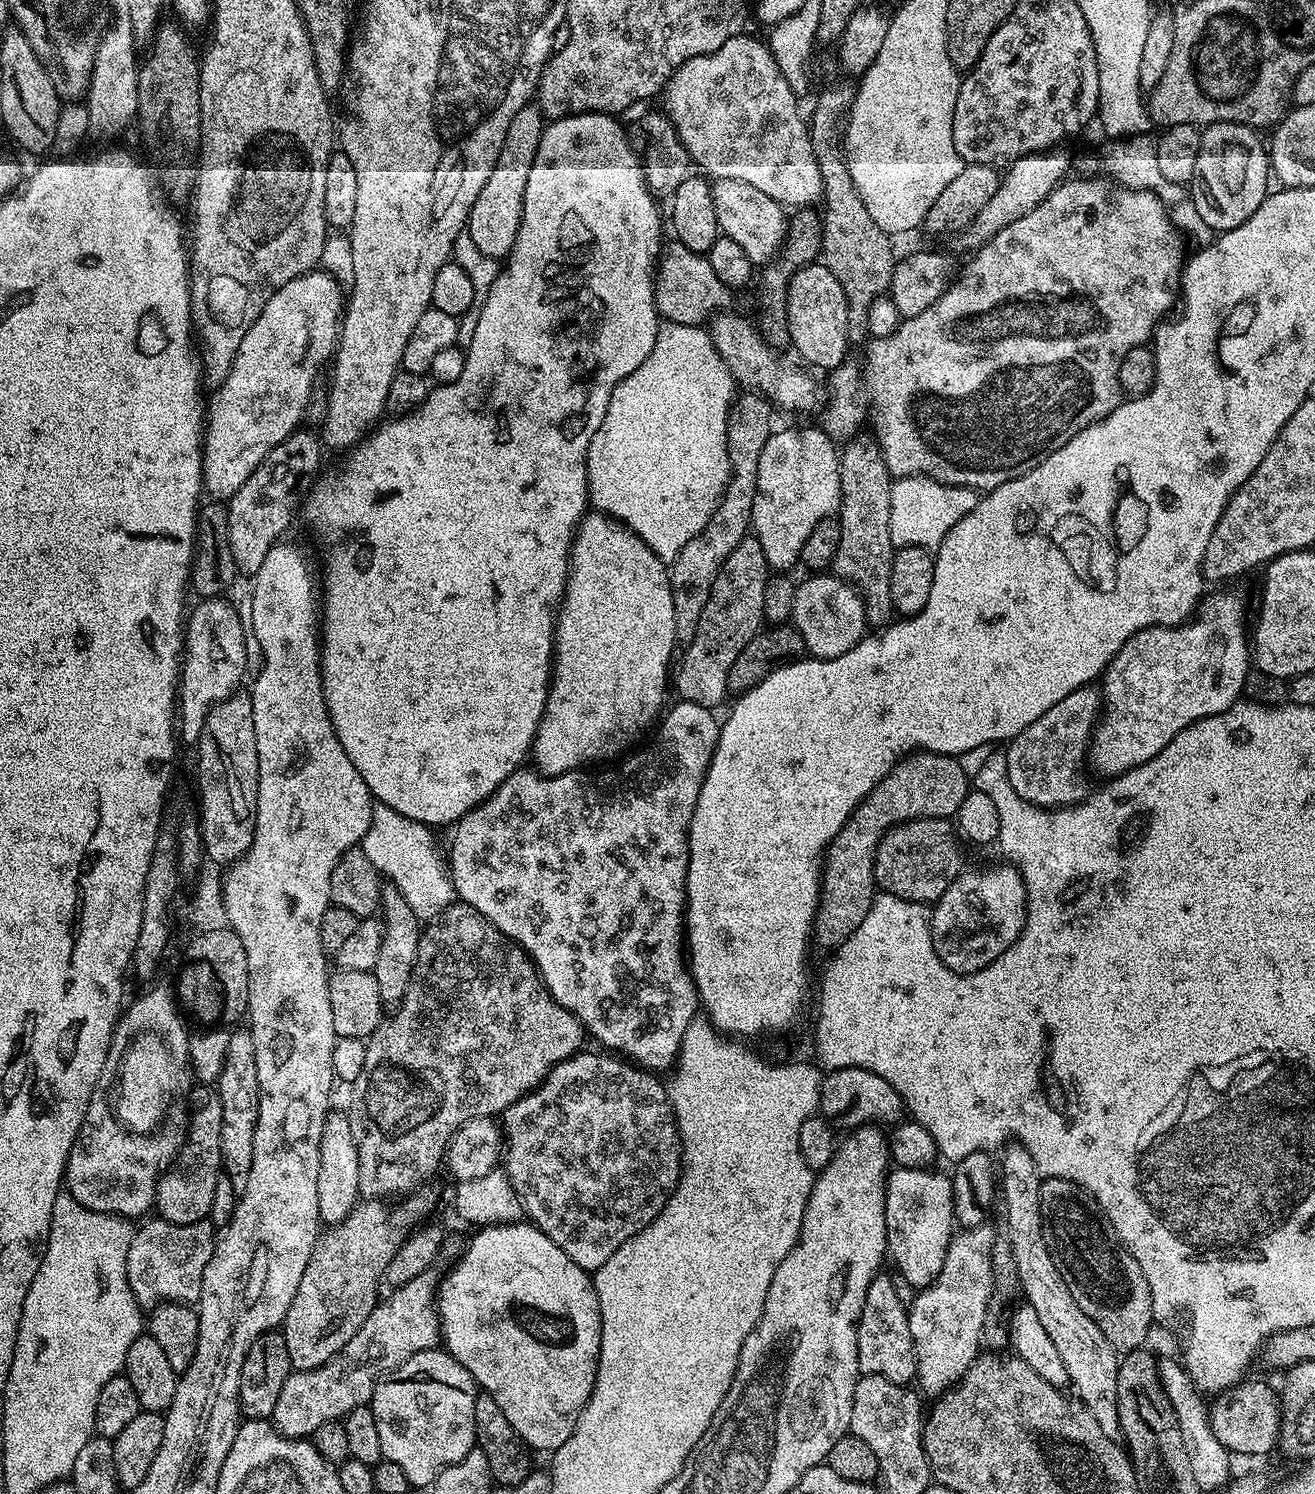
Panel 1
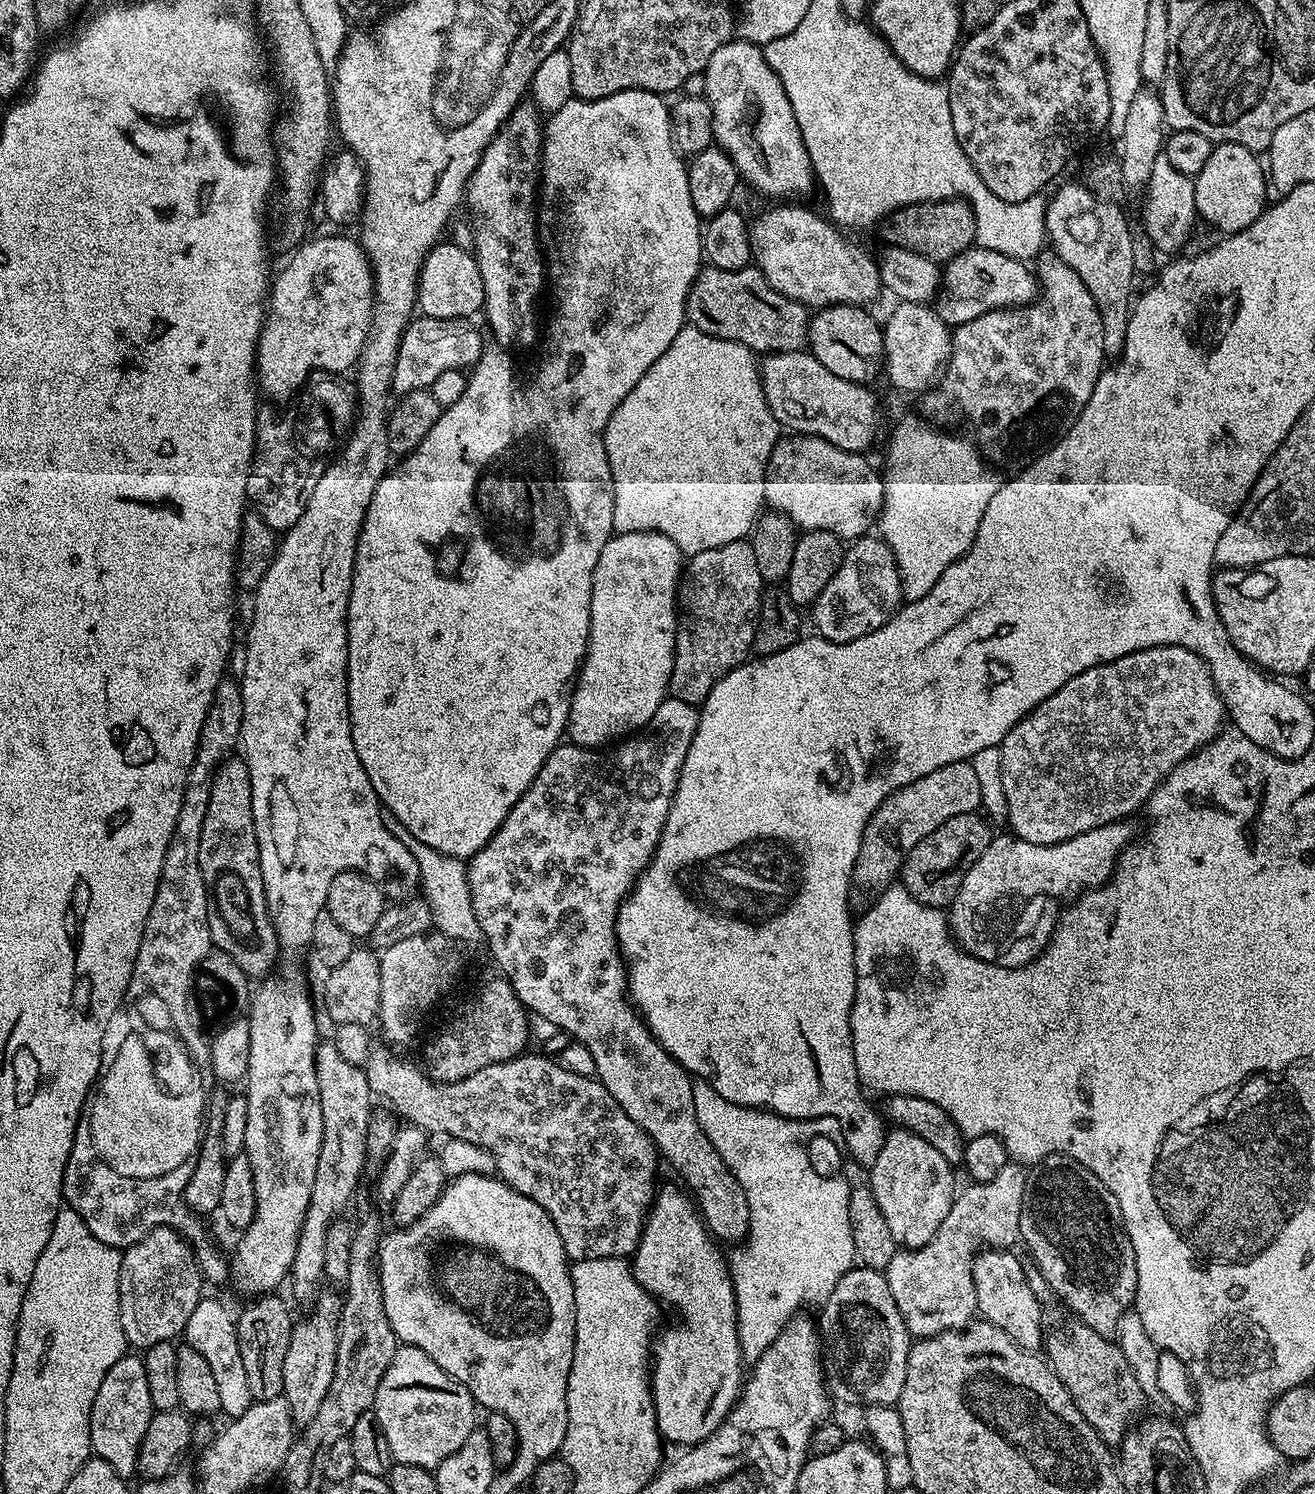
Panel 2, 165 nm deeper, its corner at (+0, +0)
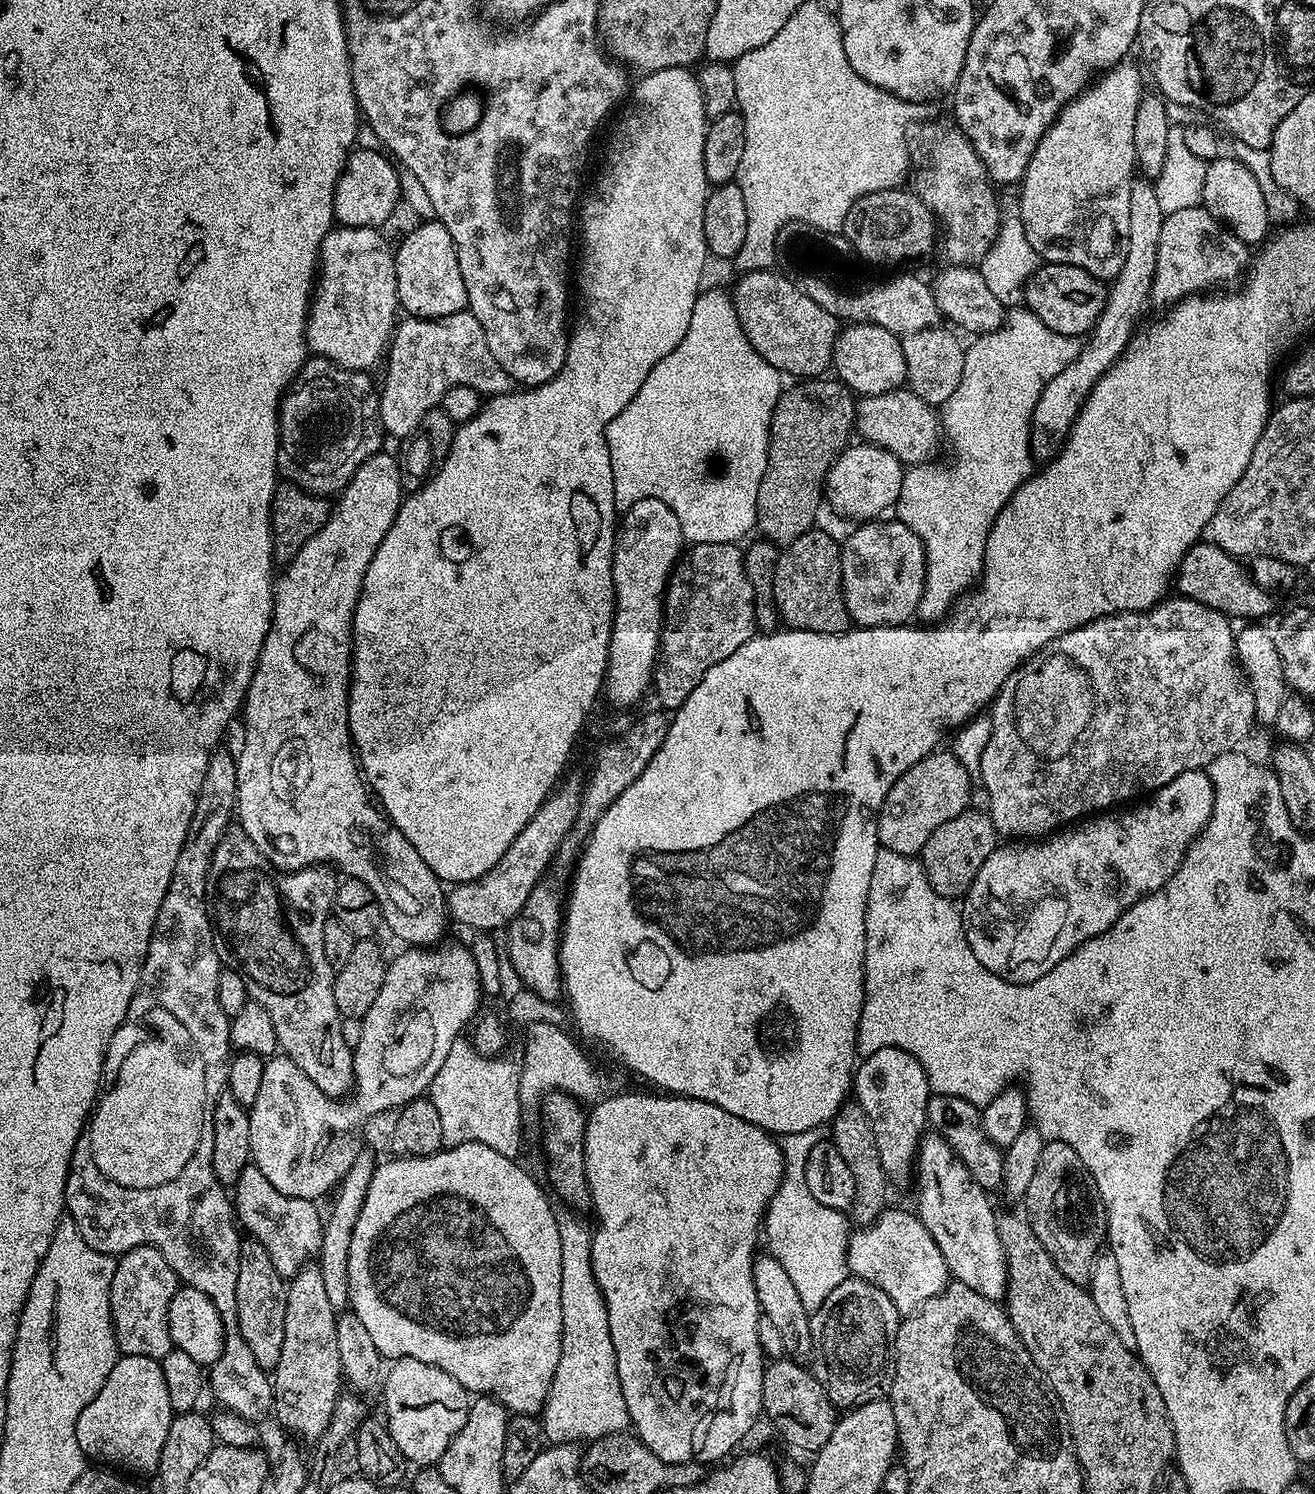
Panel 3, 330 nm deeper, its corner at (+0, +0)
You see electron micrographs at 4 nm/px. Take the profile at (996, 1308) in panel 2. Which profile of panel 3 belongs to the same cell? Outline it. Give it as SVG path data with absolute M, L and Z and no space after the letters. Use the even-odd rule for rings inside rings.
M928 1134L921 1139L919 1152L916 1153L914 1183L920 1189L916 1192L914 1211L920 1221L930 1230L938 1250L942 1250L942 1258L948 1267L948 1275L955 1283L970 1286L970 1290L978 1290L986 1298L1000 1302L1008 1294L1008 1259L1002 1250L1002 1238L996 1229L998 1212L992 1209L989 1189L984 1188L970 1174L970 1170L950 1150L945 1140L935 1134Z

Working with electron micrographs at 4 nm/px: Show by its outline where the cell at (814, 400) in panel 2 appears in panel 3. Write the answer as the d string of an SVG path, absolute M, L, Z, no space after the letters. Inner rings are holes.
M907 386L895 388L892 392L878 394L877 396L865 396L859 401L856 409L855 431L860 432L859 439L869 444L876 444L879 448L885 448L890 454L894 454L905 466L915 466L931 461L936 452L936 447L942 444L942 429L937 409L933 405L923 401Z

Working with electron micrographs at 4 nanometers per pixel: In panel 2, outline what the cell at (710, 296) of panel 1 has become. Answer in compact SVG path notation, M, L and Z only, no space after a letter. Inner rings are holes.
M755 266L742 269L701 267L688 291L684 315L691 327L714 338L738 342L754 354L798 352L808 342L809 309L778 294Z

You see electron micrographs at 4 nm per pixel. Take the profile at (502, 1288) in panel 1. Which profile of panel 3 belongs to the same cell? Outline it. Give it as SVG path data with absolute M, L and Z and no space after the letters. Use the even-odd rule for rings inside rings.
M459 1144L453 1148L447 1146L440 1149L433 1156L396 1156L385 1162L377 1163L376 1173L370 1182L370 1190L366 1192L366 1202L362 1204L362 1214L358 1214L358 1222L354 1222L354 1235L350 1238L350 1278L348 1279L348 1304L350 1311L356 1315L358 1322L366 1326L370 1339L380 1351L381 1357L389 1361L406 1358L418 1358L418 1362L426 1362L438 1366L438 1370L446 1370L450 1378L454 1378L468 1389L469 1393L491 1396L492 1399L504 1405L509 1413L522 1416L536 1416L544 1411L544 1399L548 1396L550 1382L554 1378L554 1370L558 1370L558 1358L562 1354L562 1242L558 1238L558 1222L554 1211L554 1204L548 1201L549 1193L540 1189L540 1184L511 1156L498 1154L498 1150L490 1150L490 1146L481 1144Z

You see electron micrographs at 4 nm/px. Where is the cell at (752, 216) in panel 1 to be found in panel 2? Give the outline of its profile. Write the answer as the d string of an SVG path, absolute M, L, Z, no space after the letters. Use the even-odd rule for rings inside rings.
M792 202L781 204L781 208L766 209L750 224L751 259L766 282L778 294L809 310L827 308L829 304L871 305L871 300L882 292L877 261L847 244L845 233L821 213L820 217L808 208L795 208Z

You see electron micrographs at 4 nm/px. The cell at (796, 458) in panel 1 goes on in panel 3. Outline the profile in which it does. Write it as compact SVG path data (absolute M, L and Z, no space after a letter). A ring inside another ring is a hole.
M856 442L844 449L830 466L826 481L826 504L854 522L871 522L893 507L904 481L905 465L894 454L876 444ZM856 444L856 445L855 445ZM884 512L884 513L883 513Z

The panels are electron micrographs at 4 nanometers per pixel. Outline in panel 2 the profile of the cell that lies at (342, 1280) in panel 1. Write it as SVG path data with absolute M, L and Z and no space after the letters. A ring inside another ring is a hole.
M328 1290L321 1291L314 1301L314 1307L311 1309L313 1312L292 1329L290 1346L286 1350L286 1362L282 1362L282 1382L283 1395L290 1406L293 1425L308 1424L310 1418L318 1414L318 1406L322 1406L322 1398L326 1398L326 1390L330 1390L330 1382L334 1379L341 1303L339 1295L335 1296Z

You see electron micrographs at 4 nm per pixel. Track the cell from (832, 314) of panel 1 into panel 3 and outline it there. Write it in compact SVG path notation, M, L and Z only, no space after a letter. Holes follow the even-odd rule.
M848 324L837 335L832 351L831 367L840 383L852 389L857 397L877 396L892 392L906 381L906 359L903 358L901 337L877 324Z

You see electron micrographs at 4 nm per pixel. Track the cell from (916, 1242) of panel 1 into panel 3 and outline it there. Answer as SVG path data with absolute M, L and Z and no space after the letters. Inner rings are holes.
M883 1047L869 1053L857 1065L853 1075L853 1093L870 1119L882 1166L889 1179L893 1183L909 1181L915 1169L916 1153L928 1126L928 1100L932 1095L923 1066L904 1050Z

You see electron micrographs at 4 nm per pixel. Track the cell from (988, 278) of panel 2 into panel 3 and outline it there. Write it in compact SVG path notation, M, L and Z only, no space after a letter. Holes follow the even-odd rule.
M1044 262L1025 284L1023 303L1050 330L1063 336L1083 337L1096 327L1107 297L1105 281L1094 278L1094 274L1078 266Z

